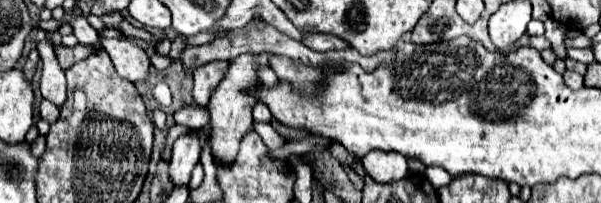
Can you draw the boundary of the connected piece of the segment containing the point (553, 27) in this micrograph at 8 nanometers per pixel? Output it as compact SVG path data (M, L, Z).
M552 18L544 22L544 27L544 36L551 42L552 49L559 59L565 59L567 57L567 48L564 44L564 39L566 38L567 28Z

